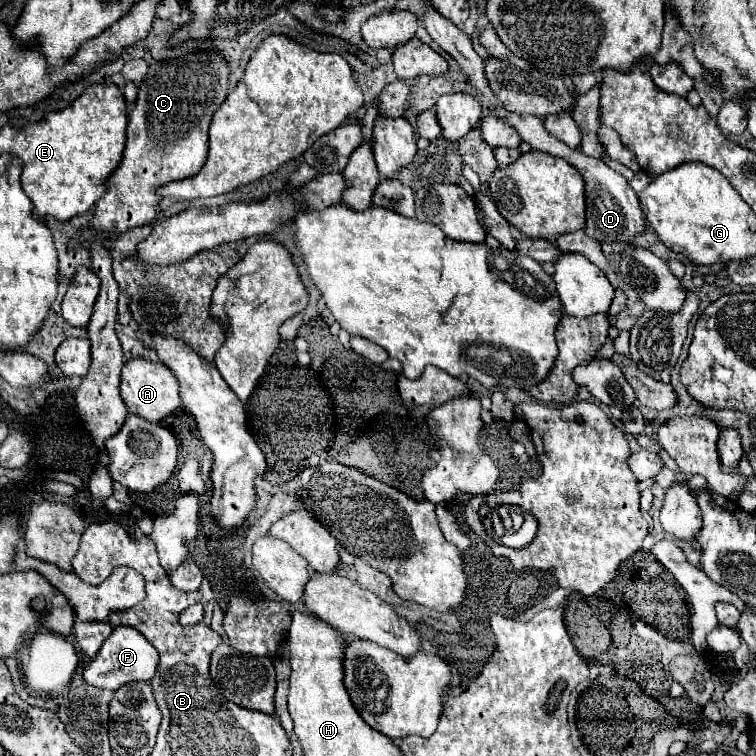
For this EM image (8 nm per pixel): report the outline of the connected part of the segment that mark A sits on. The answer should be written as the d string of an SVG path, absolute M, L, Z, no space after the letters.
M130 359L124 363L122 377L120 377L120 395L128 409L128 413L136 413L138 417L144 417L146 421L158 421L182 407L180 395L178 395L178 381L172 375L172 371L162 365L160 361L150 359Z

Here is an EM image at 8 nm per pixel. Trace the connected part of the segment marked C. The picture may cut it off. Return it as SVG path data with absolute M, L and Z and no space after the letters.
M188 41L180 49L170 51L166 59L154 61L138 89L138 99L130 111L130 123L126 129L126 149L120 165L106 181L106 193L96 203L94 219L90 227L102 235L116 235L132 227L152 225L160 217L160 193L158 189L168 185L170 181L192 177L202 169L202 163L208 155L208 127L228 95L228 67L226 61L212 51L214 41Z

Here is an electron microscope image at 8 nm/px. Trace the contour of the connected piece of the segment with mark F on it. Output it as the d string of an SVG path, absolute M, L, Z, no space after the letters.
M120 625L104 641L98 655L84 669L84 681L100 689L118 689L130 681L150 681L158 667L158 651L144 639L144 635L132 627Z

